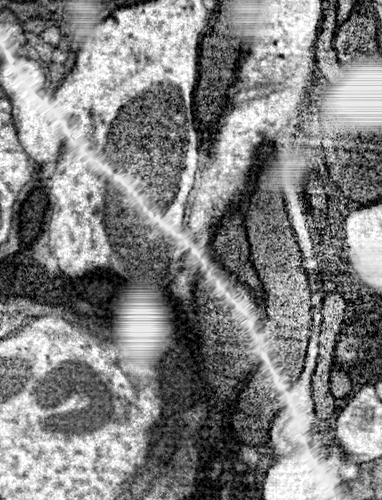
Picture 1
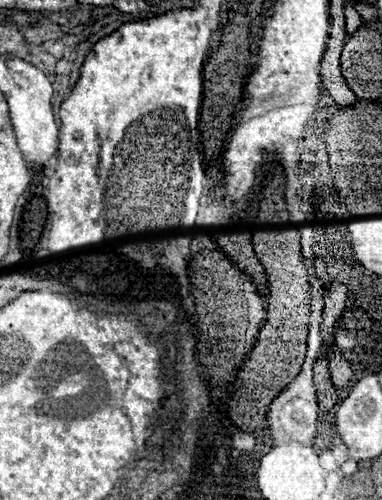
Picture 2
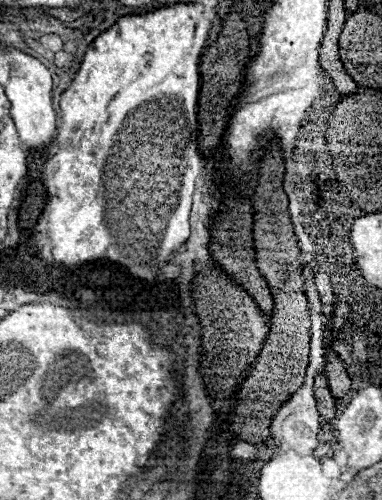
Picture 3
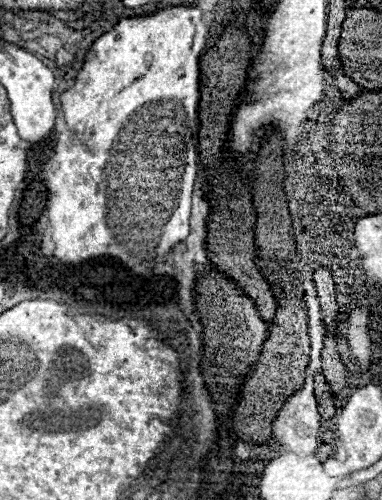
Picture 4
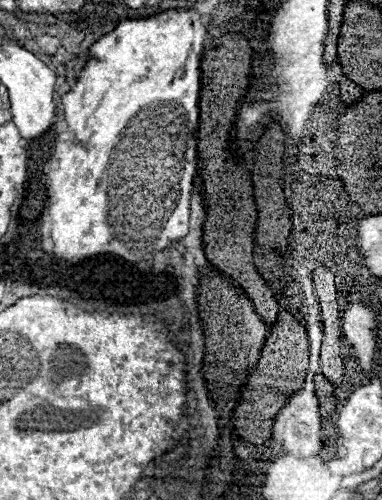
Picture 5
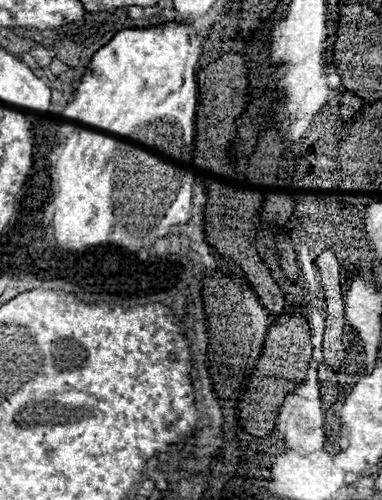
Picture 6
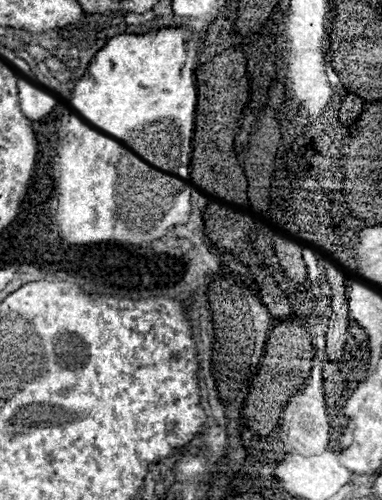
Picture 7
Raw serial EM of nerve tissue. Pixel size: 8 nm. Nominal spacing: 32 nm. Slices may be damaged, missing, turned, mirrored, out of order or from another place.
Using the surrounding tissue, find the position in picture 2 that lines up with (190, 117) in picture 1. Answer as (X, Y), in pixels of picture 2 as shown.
(195, 138)

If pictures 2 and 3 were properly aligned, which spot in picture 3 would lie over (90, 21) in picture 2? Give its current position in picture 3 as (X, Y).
(89, 14)

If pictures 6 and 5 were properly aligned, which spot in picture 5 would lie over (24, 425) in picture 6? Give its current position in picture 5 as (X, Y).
(22, 431)

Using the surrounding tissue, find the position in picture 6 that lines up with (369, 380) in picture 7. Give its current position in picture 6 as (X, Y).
(366, 382)

